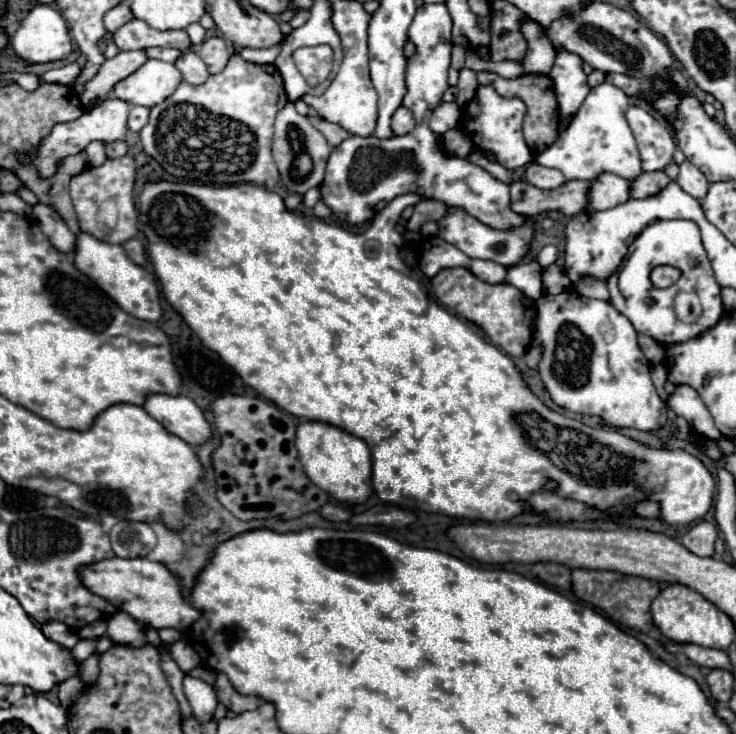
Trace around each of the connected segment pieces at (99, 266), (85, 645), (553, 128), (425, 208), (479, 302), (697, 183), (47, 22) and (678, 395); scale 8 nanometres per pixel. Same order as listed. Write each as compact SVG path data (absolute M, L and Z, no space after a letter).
M78 232L76 248L74 248L74 264L82 274L86 274L90 280L94 280L98 288L102 288L110 298L114 298L118 302L118 306L122 310L126 310L128 314L132 314L140 320L148 320L148 322L156 322L162 316L156 276L152 272L148 272L146 268L134 264L126 256L126 252L120 244L108 244L88 232Z
M88 638L78 640L78 644L72 648L72 656L74 656L78 662L86 660L86 658L96 650L96 642L98 642L98 638L94 638L94 640L88 640Z
M524 74L524 76L518 76L514 80L504 80L504 78L496 76L494 88L500 96L508 96L508 98L518 96L526 104L528 118L524 118L524 140L526 140L526 144L530 144L528 148L532 150L532 154L540 154L550 144L554 144L554 140L558 138L560 116L558 116L558 102L556 102L556 94L554 94L550 76L546 76L546 74Z
M420 200L416 206L414 206L414 214L412 218L408 220L406 224L406 230L420 230L428 220L442 220L448 212L448 206L442 204L442 202L436 202L436 200Z
M444 268L432 280L434 296L458 316L474 322L484 334L492 340L492 344L500 346L510 356L522 356L534 334L534 318L536 318L536 304L534 300L526 298L518 288L512 284L486 284L478 280L466 268Z
M688 160L680 166L680 176L678 176L678 186L688 192L694 198L704 198L708 192L708 180L702 176L702 172L698 172L698 168L694 168L694 164L690 164Z
M38 4L28 12L12 38L12 46L24 62L38 64L62 60L74 50L62 14L44 4Z
M680 384L680 386L676 386L674 388L674 394L670 394L668 398L666 398L666 404L668 404L668 408L670 410L674 410L678 416L682 416L682 418L686 418L686 422L690 424L690 428L698 434L704 434L704 430L706 430L706 434L704 436L708 436L708 438L718 438L718 434L716 434L716 426L704 426L704 420L710 420L712 416L708 414L708 410L702 410L702 408L698 408L698 406L704 406L704 402L702 402L702 398L698 396L698 392L692 388L692 386L686 386L686 384Z

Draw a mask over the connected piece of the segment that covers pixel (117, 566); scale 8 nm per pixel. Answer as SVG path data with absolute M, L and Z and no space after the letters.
M114 556L110 560L84 566L80 574L82 574L84 586L90 588L90 592L110 600L118 610L128 612L134 620L146 626L152 626L156 630L190 628L202 614L184 598L180 580L164 564L152 562L148 558L116 558Z

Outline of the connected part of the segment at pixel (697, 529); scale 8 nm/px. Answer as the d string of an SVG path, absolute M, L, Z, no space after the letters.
M698 522L682 536L682 544L696 556L712 556L718 528L712 522Z

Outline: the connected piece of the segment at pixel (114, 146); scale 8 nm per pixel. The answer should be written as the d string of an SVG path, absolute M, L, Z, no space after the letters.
M116 140L116 142L106 144L106 156L108 158L118 158L118 156L124 156L126 152L128 152L128 146L122 140Z

